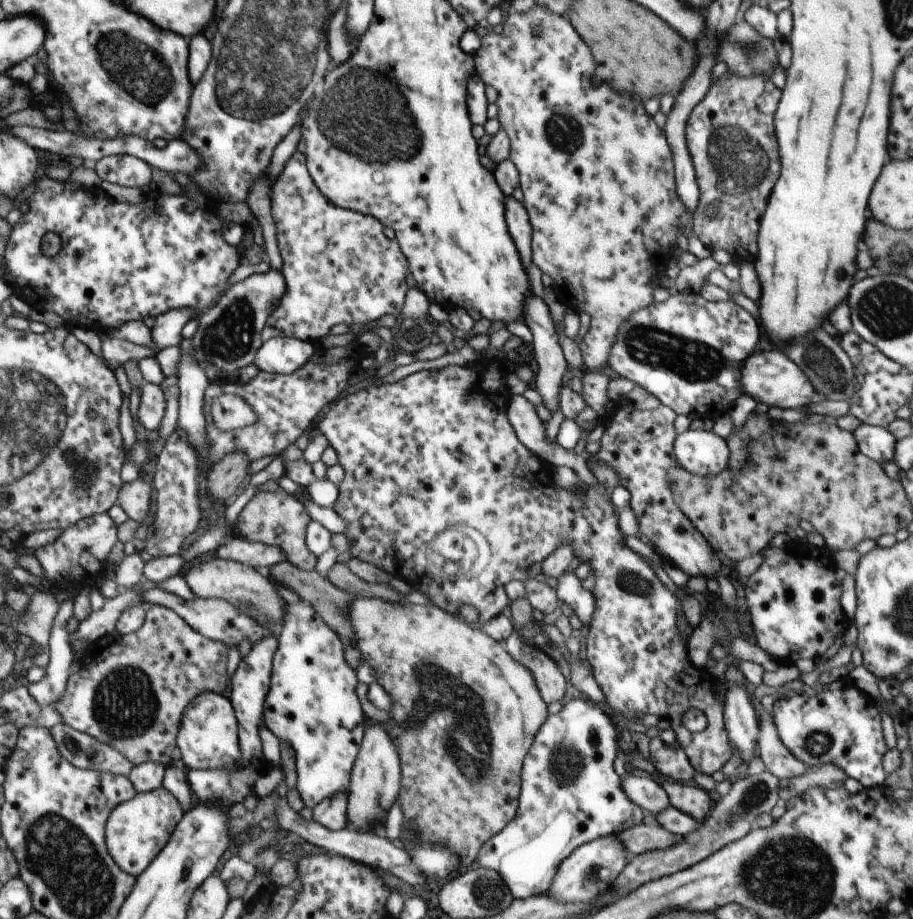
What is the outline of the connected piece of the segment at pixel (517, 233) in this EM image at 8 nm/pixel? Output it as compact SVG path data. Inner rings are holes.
M513 197L505 198L505 222L508 233L513 239L514 245L518 248L518 254L522 258L524 268L532 265L531 238L532 226L530 224L528 212L523 203Z

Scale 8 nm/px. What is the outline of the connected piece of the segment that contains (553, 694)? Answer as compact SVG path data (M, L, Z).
M512 634L504 642L505 650L532 672L541 698L547 706L554 702L561 702L568 684L558 666L542 648L530 643L522 648L520 644L522 642L520 642L518 634Z

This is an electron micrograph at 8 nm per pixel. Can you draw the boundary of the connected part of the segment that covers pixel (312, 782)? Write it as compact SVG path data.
M274 582L274 584L277 594L281 595L282 601L285 603L285 616L283 612L281 632L277 636L278 645L272 662L269 692L265 699L265 726L274 733L274 736L278 738L280 743L288 742L292 749L294 749L294 757L296 757L296 773L298 773L296 790L300 793L300 798L304 801L305 807L314 809L325 799L330 799L339 793L346 793L349 791L351 771L363 742L363 735L367 726L367 718L361 708L360 700L358 700L358 696L356 695L356 687L359 682L357 673L355 670L350 668L348 662L344 659L344 642L342 642L342 640L322 621L321 617L318 617L318 614L316 614L314 608L309 603L306 603L300 596L298 596L298 594L295 594L291 589L288 589L281 583Z

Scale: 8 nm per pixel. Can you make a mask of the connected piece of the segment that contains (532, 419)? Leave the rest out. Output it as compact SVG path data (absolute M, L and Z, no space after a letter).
M510 395L505 412L515 436L518 437L518 440L520 440L528 450L540 456L548 465L568 466L568 468L572 468L578 475L578 478L586 484L597 484L598 479L589 468L586 455L583 454L580 449L573 449L572 451L566 450L566 448L562 448L557 441L550 441L546 436L546 424L540 420L538 414L536 414L536 407L532 405L524 395Z

